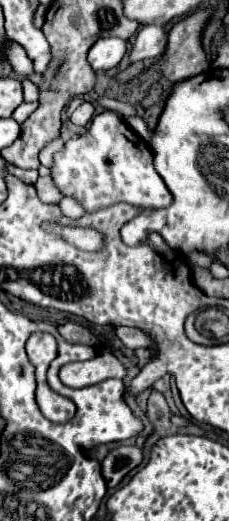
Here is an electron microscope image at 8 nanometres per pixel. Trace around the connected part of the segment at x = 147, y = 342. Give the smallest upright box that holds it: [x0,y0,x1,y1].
[116,326,154,348]

